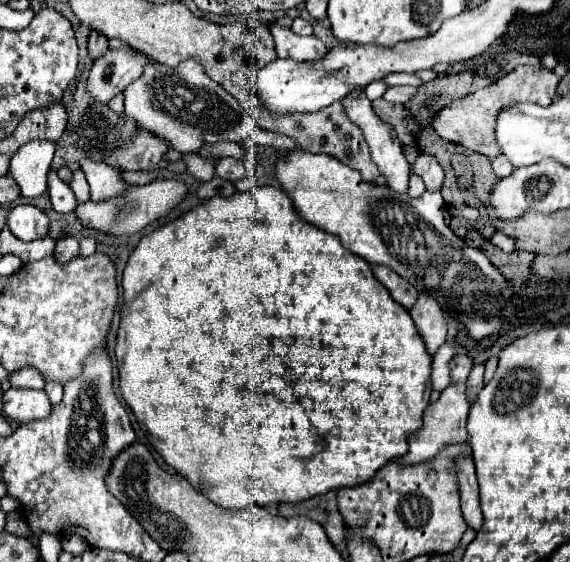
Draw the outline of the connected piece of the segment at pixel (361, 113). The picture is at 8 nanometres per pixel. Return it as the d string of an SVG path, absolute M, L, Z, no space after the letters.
M352 91L352 95L348 95L348 99L342 99L340 103L344 103L344 111L348 113L348 119L352 119L352 123L356 123L368 145L370 145L370 153L372 153L372 161L378 165L380 173L388 179L388 187L392 187L394 191L406 191L408 189L408 175L410 175L410 165L402 155L402 147L400 141L396 141L396 129L388 123L384 123L372 109L370 99L364 95L364 91Z

